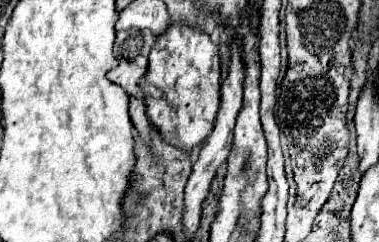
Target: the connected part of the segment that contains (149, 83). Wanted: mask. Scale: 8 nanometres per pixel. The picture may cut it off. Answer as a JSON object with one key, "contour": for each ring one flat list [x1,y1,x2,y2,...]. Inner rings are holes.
{"contour":[[172,22,166,32,156,36,156,44,150,52,150,64,146,74,140,80,140,88,144,90,144,102,150,122,160,130,162,138,182,150,192,150,202,144,214,126,218,106,220,106,220,56,218,44,210,40,208,34,198,32,182,22]]}

